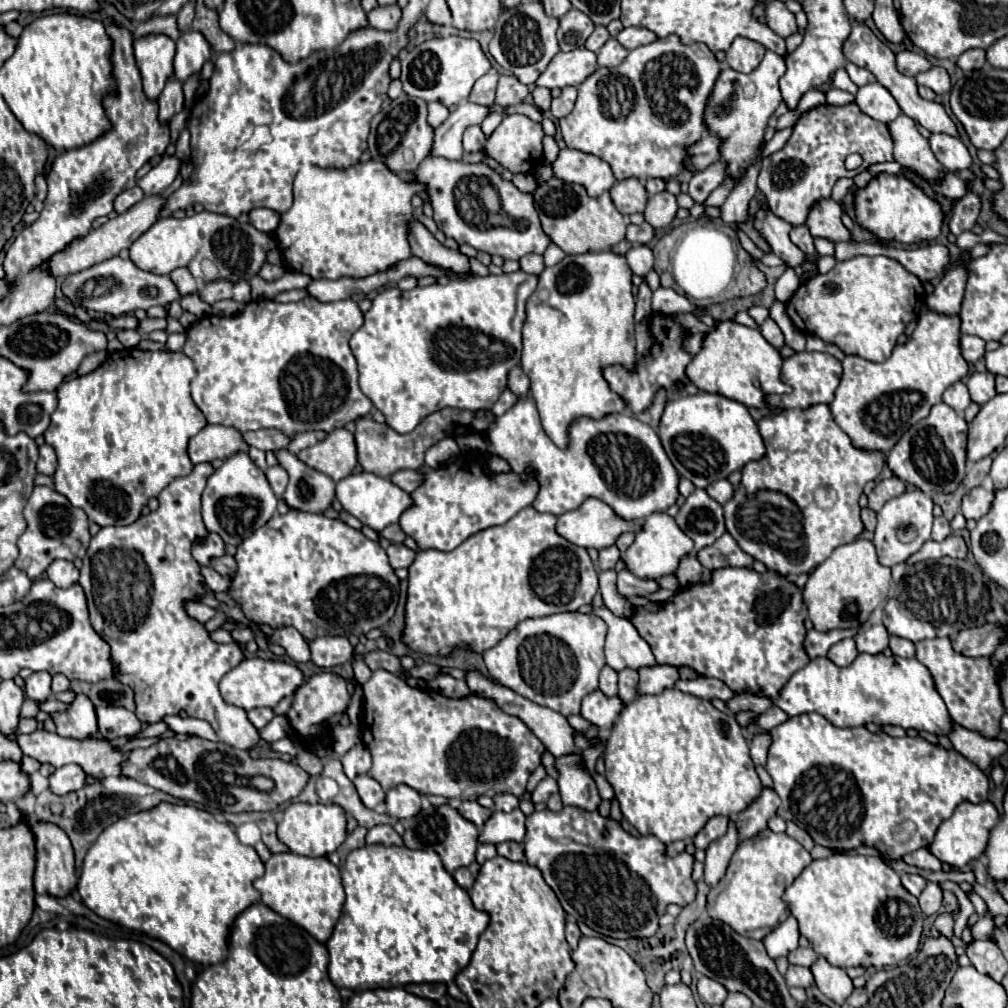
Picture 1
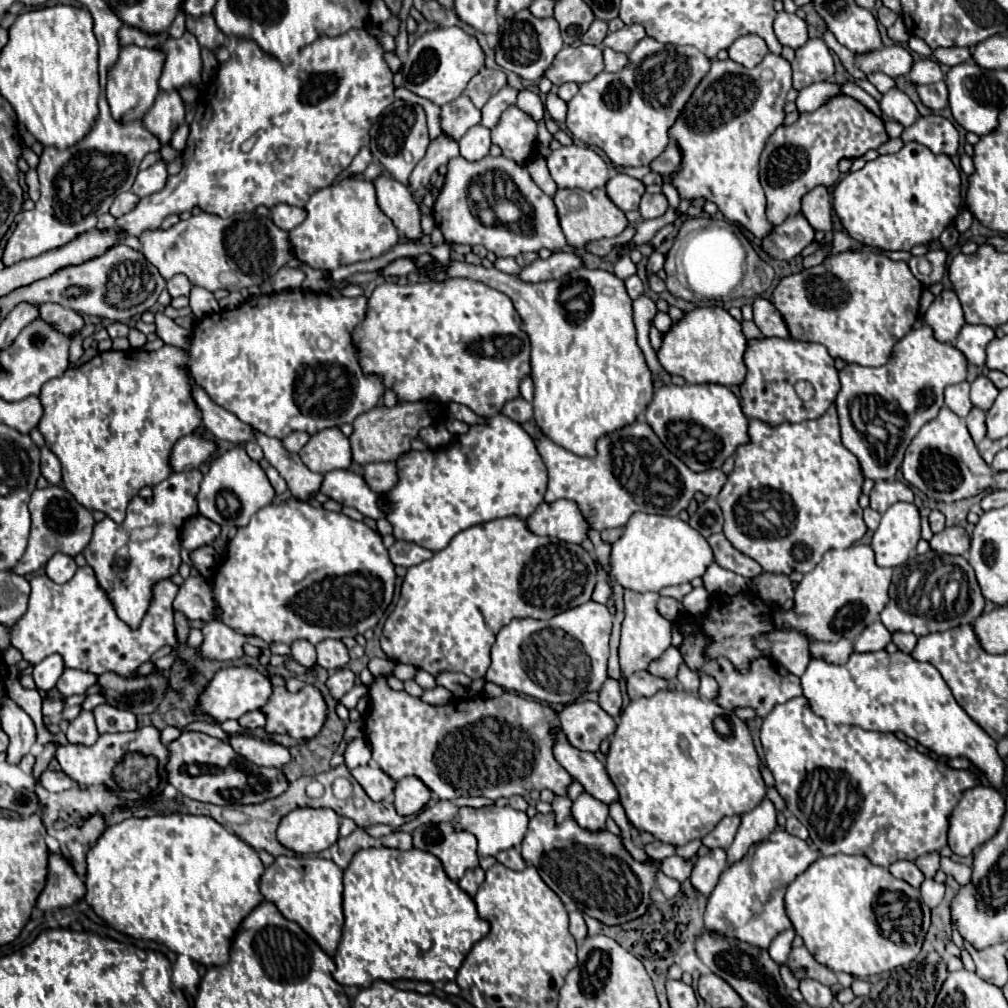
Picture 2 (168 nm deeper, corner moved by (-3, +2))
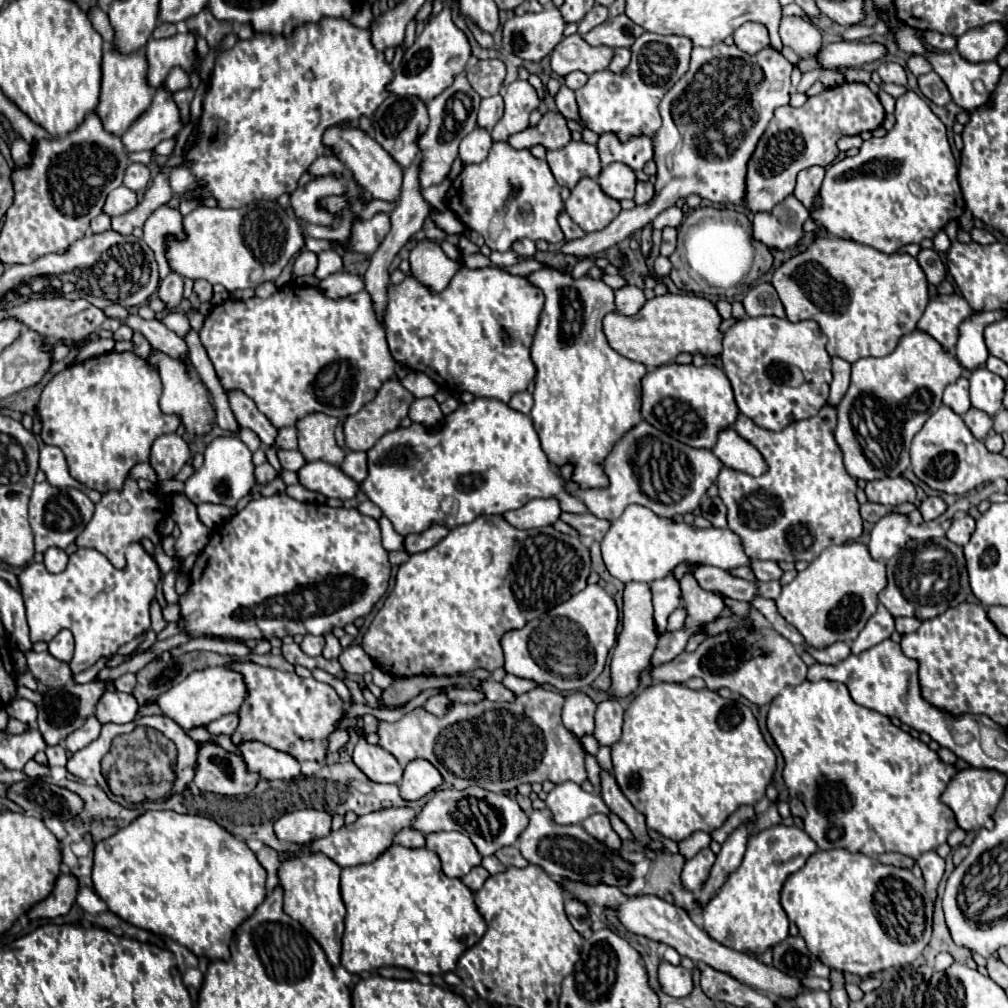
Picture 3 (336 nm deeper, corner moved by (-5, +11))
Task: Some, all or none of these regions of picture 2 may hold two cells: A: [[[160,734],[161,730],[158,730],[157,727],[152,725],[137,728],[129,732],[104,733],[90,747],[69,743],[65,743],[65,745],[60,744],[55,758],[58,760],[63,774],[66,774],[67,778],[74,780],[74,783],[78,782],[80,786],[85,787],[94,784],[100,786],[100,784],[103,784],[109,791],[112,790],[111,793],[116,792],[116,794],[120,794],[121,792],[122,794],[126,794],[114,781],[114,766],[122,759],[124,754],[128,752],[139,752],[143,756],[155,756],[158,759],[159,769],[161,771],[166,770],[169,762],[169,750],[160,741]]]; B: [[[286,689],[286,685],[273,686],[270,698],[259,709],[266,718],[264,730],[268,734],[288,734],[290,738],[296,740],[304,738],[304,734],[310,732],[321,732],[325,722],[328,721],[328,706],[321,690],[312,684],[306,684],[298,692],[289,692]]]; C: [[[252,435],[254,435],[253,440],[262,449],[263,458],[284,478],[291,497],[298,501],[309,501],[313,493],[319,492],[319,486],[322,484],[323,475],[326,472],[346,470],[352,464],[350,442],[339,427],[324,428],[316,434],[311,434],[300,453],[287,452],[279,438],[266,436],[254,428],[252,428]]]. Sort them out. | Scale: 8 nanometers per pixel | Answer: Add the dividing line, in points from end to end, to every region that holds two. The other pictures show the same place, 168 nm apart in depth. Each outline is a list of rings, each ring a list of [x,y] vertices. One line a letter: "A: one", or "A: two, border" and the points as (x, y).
A: one
B: one
C: two, border (299, 453), (299, 458), (310, 469), (322, 475)

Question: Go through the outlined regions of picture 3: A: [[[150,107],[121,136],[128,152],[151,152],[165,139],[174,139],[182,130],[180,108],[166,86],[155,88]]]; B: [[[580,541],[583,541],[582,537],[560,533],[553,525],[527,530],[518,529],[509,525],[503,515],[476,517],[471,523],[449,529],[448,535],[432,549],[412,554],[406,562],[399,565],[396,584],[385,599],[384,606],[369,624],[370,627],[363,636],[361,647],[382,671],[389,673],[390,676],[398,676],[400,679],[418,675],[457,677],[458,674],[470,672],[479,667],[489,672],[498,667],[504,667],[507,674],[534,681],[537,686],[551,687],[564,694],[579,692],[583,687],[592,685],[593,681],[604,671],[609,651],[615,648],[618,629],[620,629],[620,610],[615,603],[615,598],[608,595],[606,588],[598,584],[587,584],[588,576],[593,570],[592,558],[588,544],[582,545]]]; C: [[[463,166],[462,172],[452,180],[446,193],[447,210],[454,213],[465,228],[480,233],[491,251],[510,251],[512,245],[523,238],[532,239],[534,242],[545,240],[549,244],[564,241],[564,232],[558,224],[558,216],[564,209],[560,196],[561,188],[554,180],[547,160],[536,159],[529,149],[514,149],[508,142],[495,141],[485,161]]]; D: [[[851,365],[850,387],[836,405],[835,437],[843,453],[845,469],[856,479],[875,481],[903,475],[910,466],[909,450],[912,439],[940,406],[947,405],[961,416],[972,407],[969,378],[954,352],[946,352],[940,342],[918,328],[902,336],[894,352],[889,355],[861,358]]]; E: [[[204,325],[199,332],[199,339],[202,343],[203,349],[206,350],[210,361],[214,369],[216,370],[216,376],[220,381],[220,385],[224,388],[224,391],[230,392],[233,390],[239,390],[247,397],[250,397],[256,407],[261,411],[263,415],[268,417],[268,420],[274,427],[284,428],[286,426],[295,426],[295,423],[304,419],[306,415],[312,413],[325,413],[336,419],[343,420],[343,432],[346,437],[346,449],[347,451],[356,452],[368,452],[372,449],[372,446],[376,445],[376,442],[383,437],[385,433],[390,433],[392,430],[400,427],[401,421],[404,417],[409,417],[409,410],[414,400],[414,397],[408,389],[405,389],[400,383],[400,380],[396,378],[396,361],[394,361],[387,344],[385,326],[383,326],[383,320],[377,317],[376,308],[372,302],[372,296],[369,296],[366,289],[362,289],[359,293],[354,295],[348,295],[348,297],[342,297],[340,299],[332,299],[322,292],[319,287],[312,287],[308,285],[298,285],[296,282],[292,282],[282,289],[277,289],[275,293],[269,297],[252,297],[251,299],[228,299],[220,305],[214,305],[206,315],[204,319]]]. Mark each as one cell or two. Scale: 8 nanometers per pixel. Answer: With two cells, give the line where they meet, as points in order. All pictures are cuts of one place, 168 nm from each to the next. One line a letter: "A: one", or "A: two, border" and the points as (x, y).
A: one
B: two, border (587, 584), (582, 590), (522, 627), (510, 628), (499, 641), (503, 666)
C: one
D: two, border (964, 374), (956, 378), (944, 389), (942, 393), (943, 403)
E: two, border (395, 377), (389, 378), (380, 387), (375, 397), (358, 412), (343, 420)

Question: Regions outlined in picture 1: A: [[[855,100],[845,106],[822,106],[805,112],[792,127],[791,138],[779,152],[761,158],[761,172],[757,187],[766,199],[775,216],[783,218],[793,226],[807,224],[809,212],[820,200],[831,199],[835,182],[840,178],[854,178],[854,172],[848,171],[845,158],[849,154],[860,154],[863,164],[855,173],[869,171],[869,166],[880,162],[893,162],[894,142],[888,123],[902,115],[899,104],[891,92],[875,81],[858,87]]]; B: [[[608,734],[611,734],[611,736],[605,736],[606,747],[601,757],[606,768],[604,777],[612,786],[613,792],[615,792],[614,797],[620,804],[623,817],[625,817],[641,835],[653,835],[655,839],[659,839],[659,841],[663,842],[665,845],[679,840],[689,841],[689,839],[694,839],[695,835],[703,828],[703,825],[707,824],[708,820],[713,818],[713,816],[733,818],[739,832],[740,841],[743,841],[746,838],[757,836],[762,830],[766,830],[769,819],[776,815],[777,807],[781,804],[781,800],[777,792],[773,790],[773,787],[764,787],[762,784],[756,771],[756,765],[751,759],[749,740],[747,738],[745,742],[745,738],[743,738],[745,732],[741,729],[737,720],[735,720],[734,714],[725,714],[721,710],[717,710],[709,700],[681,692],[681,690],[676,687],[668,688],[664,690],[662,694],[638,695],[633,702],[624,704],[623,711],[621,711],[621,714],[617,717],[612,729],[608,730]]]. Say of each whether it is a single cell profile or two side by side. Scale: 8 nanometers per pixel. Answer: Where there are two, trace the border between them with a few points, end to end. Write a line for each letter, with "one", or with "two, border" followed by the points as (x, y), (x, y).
A: two, border (854, 101), (872, 119), (887, 123)
B: two, border (763, 786), (748, 806), (732, 817)

